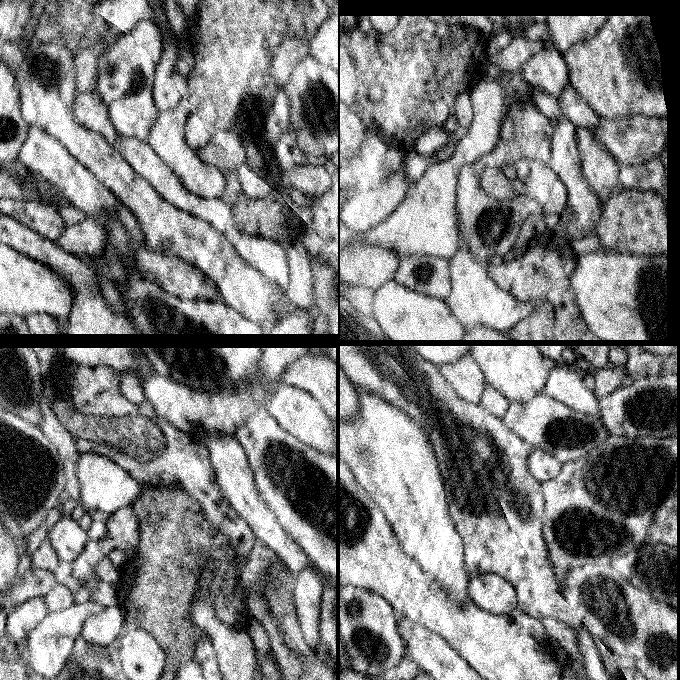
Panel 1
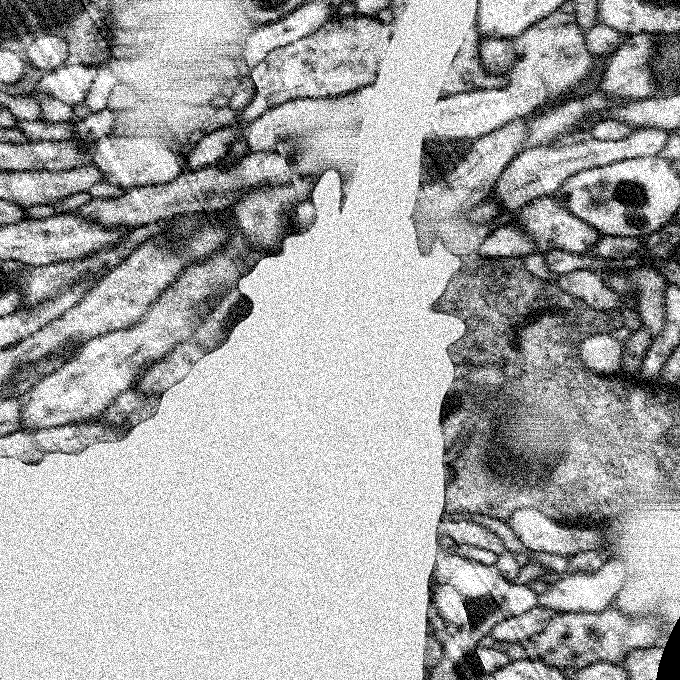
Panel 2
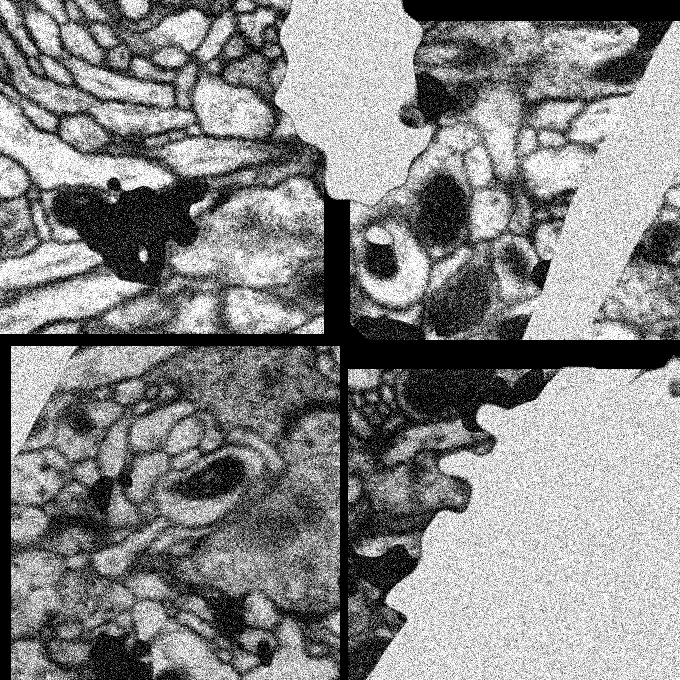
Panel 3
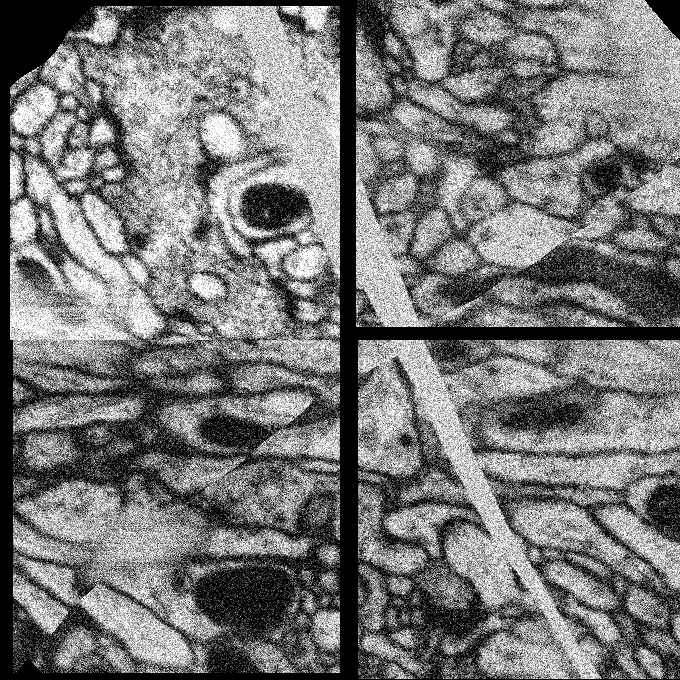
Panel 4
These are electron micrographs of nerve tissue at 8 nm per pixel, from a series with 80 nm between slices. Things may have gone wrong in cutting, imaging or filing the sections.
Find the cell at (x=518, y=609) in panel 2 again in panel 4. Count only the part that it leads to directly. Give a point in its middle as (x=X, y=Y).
(x=423, y=12)

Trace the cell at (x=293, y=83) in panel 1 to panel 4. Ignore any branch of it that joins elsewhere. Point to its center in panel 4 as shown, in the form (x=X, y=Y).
(x=287, y=199)

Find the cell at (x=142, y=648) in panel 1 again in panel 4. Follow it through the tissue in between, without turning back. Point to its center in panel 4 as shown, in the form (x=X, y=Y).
(x=501, y=653)

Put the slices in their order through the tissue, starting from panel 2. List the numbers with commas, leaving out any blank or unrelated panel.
2, 3, 4, 1

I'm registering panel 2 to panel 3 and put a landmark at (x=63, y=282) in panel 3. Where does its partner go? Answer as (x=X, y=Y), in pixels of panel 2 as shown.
(x=0, y=360)

